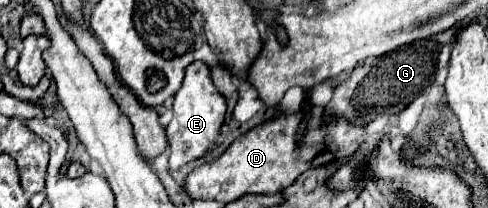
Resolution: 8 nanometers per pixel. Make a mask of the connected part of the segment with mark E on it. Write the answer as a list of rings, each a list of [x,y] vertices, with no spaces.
[[[202,60],[192,62],[186,68],[182,88],[174,96],[174,118],[170,120],[166,128],[170,136],[170,146],[172,146],[170,158],[168,158],[170,170],[178,170],[186,162],[204,156],[212,148],[220,132],[220,126],[224,124],[224,114],[226,114],[226,100],[216,90],[216,86],[210,82],[210,66]]]

